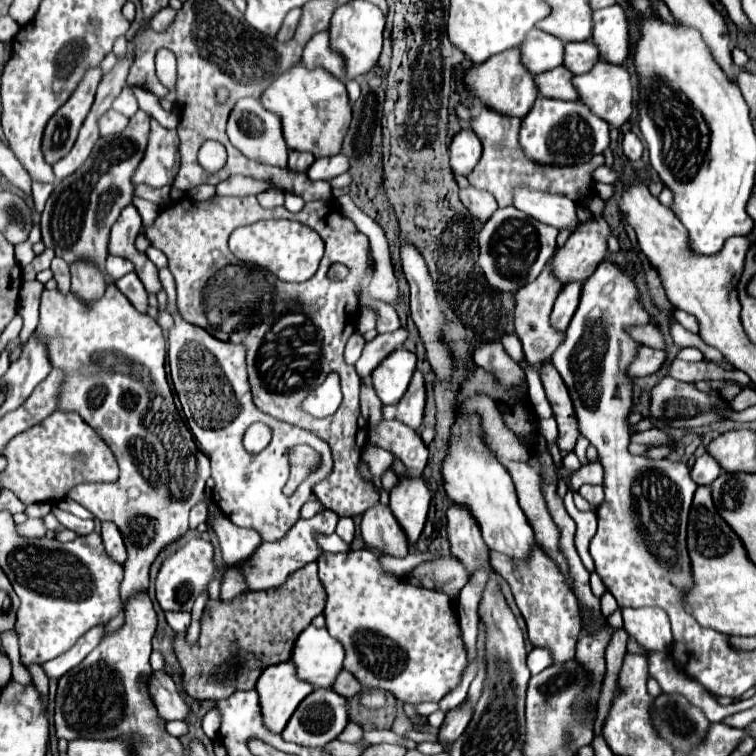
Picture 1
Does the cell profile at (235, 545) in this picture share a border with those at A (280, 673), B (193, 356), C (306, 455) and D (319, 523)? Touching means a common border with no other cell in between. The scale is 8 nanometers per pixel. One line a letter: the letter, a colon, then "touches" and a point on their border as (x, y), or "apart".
A: apart
B: touches (243, 526)
C: apart
D: touches (251, 556)

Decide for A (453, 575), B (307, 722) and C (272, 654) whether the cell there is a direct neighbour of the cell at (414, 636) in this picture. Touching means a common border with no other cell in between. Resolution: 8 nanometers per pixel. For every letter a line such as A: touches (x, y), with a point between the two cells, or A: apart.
A: touches (431, 587)
B: touches (341, 694)
C: touches (322, 586)

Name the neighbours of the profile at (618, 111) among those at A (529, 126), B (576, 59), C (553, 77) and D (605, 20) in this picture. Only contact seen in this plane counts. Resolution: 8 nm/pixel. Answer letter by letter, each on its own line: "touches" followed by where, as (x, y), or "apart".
A: touches (596, 114)
B: touches (589, 69)
C: touches (576, 88)
D: touches (612, 62)

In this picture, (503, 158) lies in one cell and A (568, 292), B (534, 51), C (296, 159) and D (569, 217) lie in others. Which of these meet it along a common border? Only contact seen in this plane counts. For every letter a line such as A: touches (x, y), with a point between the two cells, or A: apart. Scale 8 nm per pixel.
A: apart
B: apart
C: apart
D: touches (542, 190)

